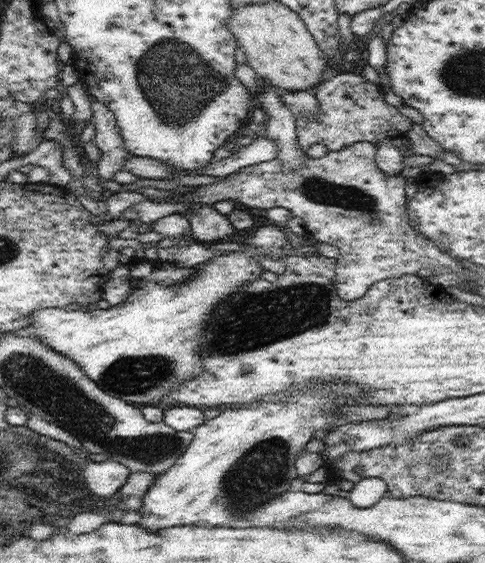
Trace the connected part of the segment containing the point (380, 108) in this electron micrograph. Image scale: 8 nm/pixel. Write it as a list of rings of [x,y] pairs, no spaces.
[[[341,73],[331,80],[323,80],[316,88],[320,115],[309,119],[306,115],[295,118],[297,141],[306,153],[313,144],[323,144],[330,151],[339,151],[355,142],[377,144],[383,138],[406,138],[410,130],[408,117],[402,116],[398,108],[390,106],[381,97],[381,87],[367,80],[362,74]]]

